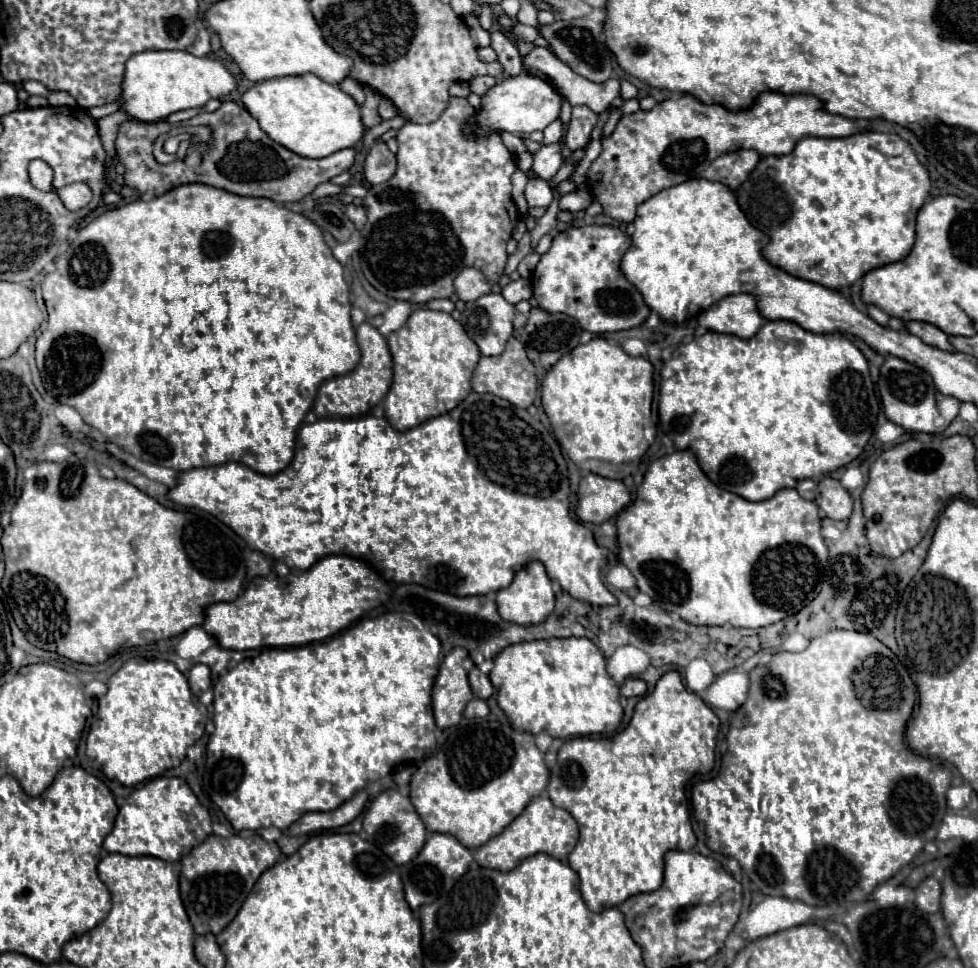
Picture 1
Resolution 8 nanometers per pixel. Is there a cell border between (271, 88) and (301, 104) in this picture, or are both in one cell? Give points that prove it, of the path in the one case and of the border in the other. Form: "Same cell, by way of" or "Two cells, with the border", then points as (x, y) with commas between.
Same cell, by way of (279, 88)

